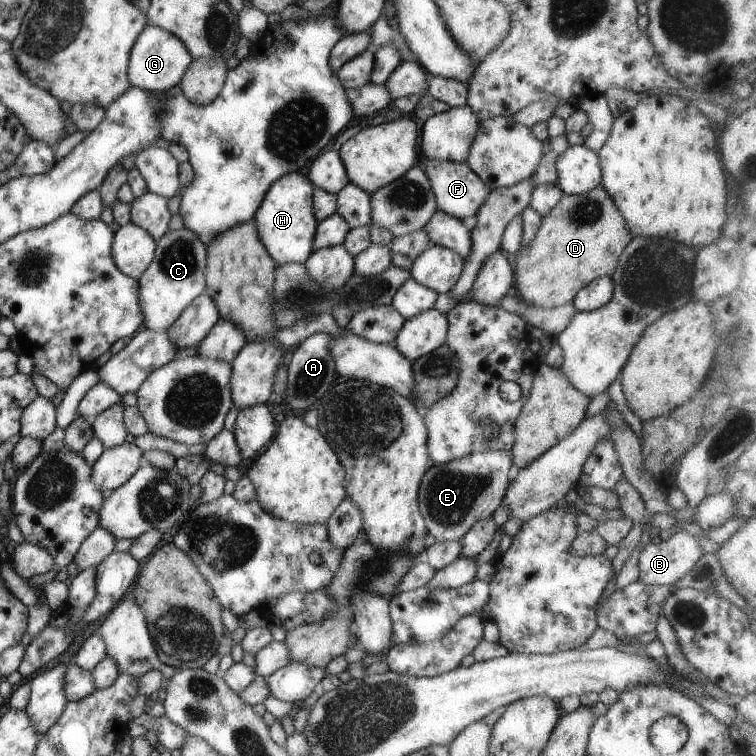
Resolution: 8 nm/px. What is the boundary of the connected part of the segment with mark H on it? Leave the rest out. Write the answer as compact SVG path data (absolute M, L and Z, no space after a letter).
M299 172L284 174L272 182L260 208L253 218L260 240L263 240L268 254L277 264L303 263L312 254L318 220L314 216L314 185Z

